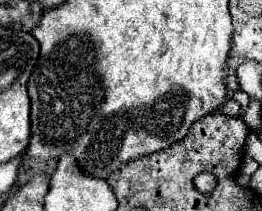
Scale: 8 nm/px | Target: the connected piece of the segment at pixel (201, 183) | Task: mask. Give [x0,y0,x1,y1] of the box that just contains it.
[193,172,215,194]

